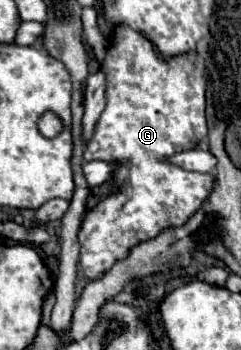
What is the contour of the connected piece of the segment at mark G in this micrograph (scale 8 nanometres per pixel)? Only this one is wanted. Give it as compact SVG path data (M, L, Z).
M118 25L114 29L110 47L104 59L104 73L108 79L106 87L106 109L102 111L92 139L86 143L84 159L104 159L104 161L120 161L120 169L114 171L114 183L118 185L118 193L100 201L94 209L88 211L84 223L78 233L80 241L80 267L88 279L98 279L112 265L130 255L130 249L154 239L166 227L182 227L188 217L192 217L200 205L206 201L214 187L214 175L184 171L180 167L172 167L162 161L164 155L172 155L178 151L188 151L198 145L198 141L206 135L208 125L204 117L206 107L206 65L204 59L196 53L176 55L172 59L162 59L156 55L154 45L142 37L138 31Z

